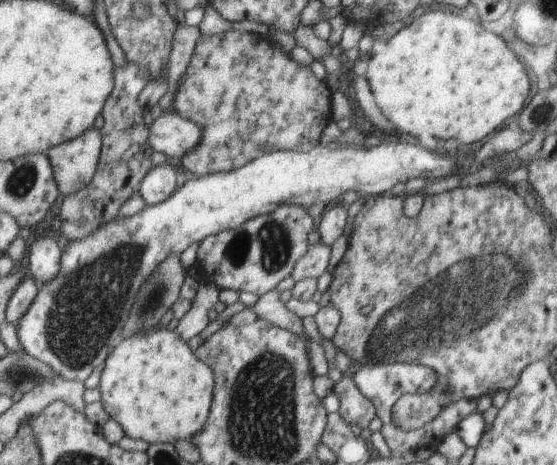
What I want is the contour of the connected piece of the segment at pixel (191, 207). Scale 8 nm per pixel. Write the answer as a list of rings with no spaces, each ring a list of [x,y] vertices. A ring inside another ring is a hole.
[[[407,141],[379,143],[371,148],[342,144],[340,149],[331,149],[318,143],[309,152],[294,149],[270,152],[229,172],[190,176],[166,201],[146,206],[132,217],[118,215],[86,239],[69,241],[66,251],[61,254],[61,268],[57,276],[39,288],[30,309],[16,323],[22,351],[51,365],[54,373],[61,378],[83,383],[98,365],[105,363],[108,353],[123,340],[122,326],[142,282],[171,253],[181,254],[196,241],[240,227],[249,219],[272,213],[284,204],[296,204],[303,208],[314,204],[322,206],[336,198],[341,199],[347,191],[360,193],[366,198],[382,196],[396,183],[406,183],[409,179],[414,183],[417,180],[438,179],[461,168],[470,169],[477,160],[476,154],[473,157],[457,157],[454,153],[443,156]]]

